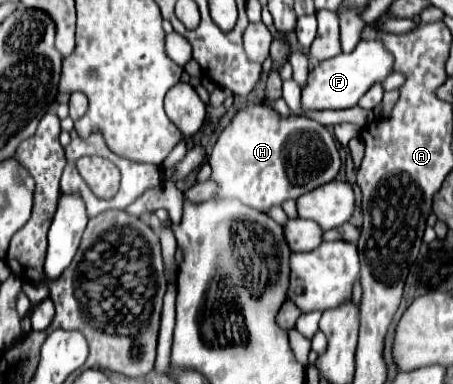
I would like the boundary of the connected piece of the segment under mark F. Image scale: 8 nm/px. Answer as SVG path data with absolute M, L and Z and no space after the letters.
M361 40L355 52L339 54L331 60L323 60L309 72L307 84L301 88L301 108L307 112L351 108L369 90L369 86L383 82L391 72L393 72L393 58L389 56L389 52L385 52L383 44L377 40L371 42Z

